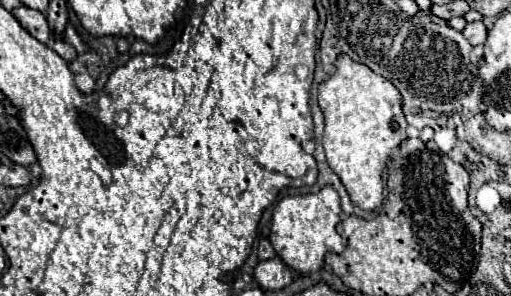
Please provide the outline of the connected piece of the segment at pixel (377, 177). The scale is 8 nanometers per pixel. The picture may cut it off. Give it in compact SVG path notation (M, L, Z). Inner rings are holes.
M340 54L334 62L334 74L318 86L318 106L326 120L322 142L330 168L340 176L354 204L364 210L376 210L384 200L382 170L386 160L406 140L402 94L390 80L372 72L366 64Z

